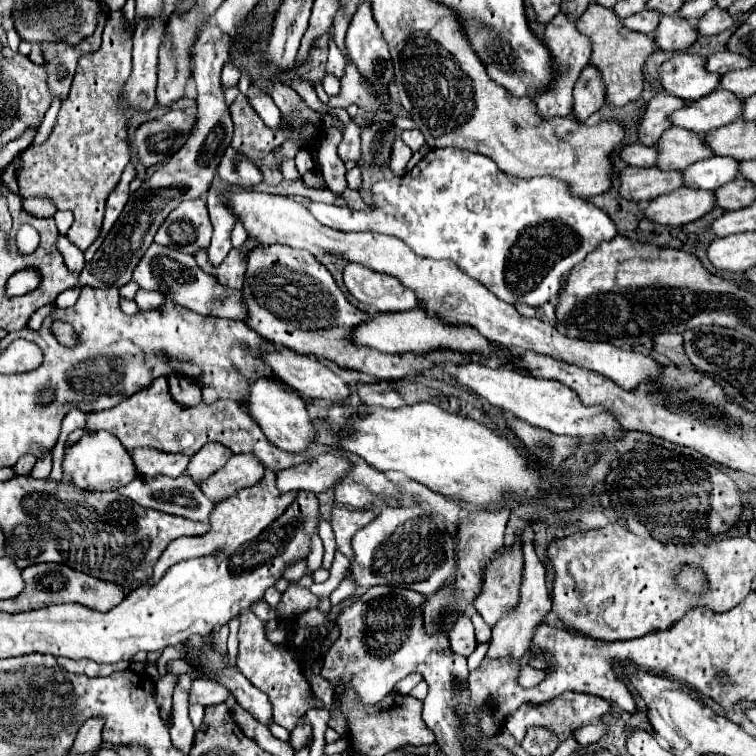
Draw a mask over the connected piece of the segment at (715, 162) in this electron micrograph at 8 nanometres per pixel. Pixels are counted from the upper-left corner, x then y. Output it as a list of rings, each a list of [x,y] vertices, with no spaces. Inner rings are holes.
[[[710,157],[688,165],[682,171],[684,187],[716,191],[720,185],[736,179],[736,159],[730,157]]]

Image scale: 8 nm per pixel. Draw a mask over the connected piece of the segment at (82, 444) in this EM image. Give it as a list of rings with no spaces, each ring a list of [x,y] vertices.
[[[108,431],[86,433],[72,449],[66,451],[62,469],[66,479],[70,479],[72,483],[76,483],[80,489],[86,489],[86,491],[120,489],[130,481],[134,481],[138,475],[130,451],[120,443],[120,439],[116,439],[116,435]]]

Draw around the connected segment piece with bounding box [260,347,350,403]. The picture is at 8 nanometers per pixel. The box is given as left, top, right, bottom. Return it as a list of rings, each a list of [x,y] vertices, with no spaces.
[[[278,347],[274,353],[260,353],[264,363],[272,367],[272,371],[296,391],[312,397],[326,399],[332,403],[346,401],[350,397],[350,387],[334,375],[326,365],[322,365],[316,357],[298,355],[292,349]]]

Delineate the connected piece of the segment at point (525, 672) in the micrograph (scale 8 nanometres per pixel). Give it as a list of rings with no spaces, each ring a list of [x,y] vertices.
[[[522,667],[518,673],[520,673],[518,683],[522,687],[536,687],[538,683],[544,681],[544,673],[538,671],[538,669],[532,669],[532,667]]]

